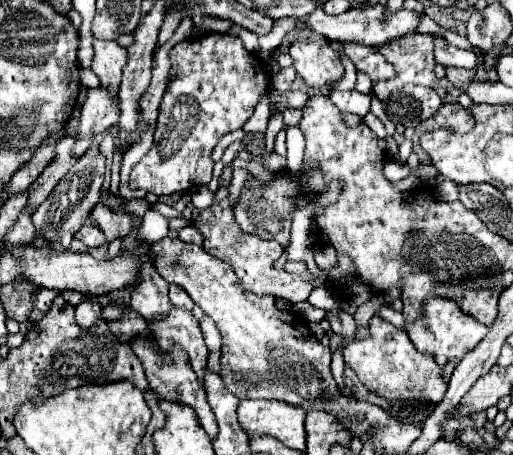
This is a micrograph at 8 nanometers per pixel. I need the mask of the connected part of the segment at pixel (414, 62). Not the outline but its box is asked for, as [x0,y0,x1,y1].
[373,34,437,100]

